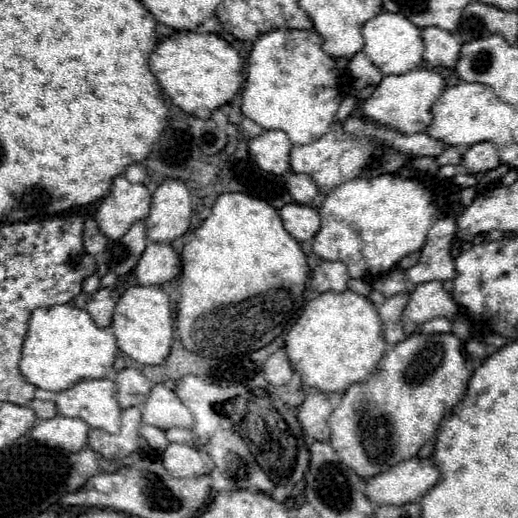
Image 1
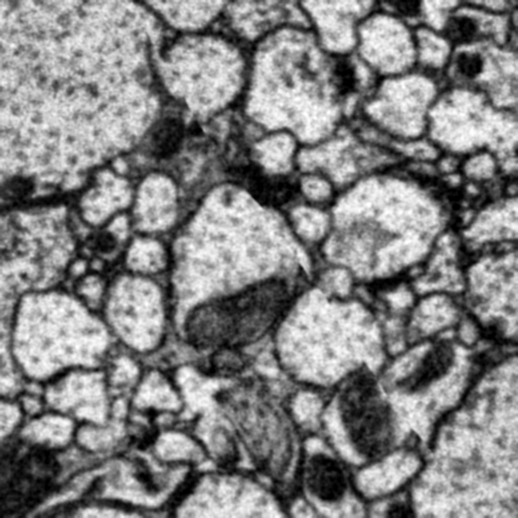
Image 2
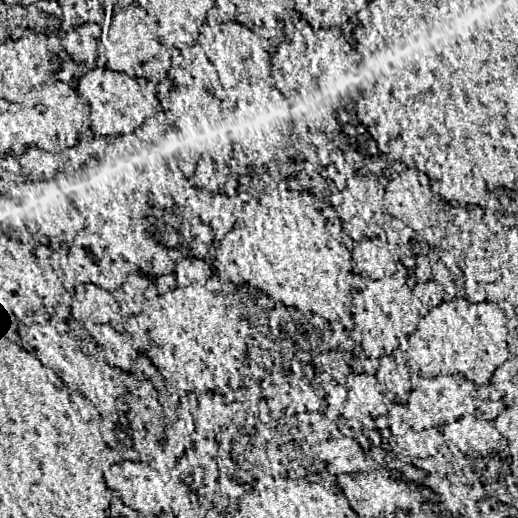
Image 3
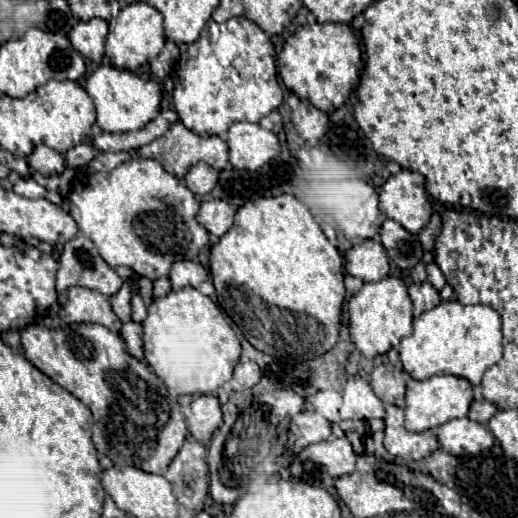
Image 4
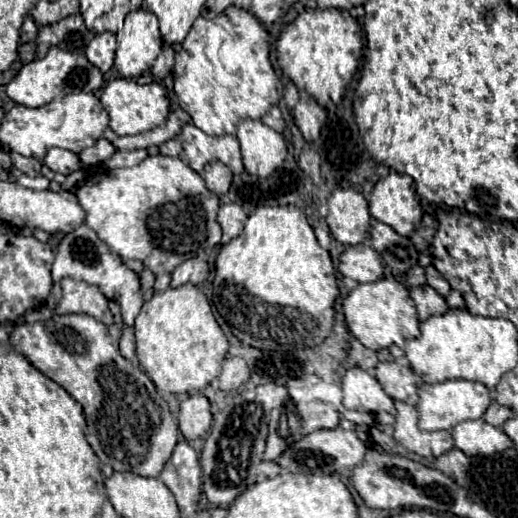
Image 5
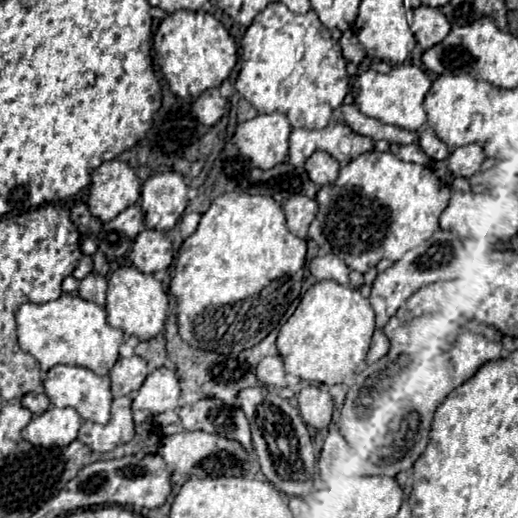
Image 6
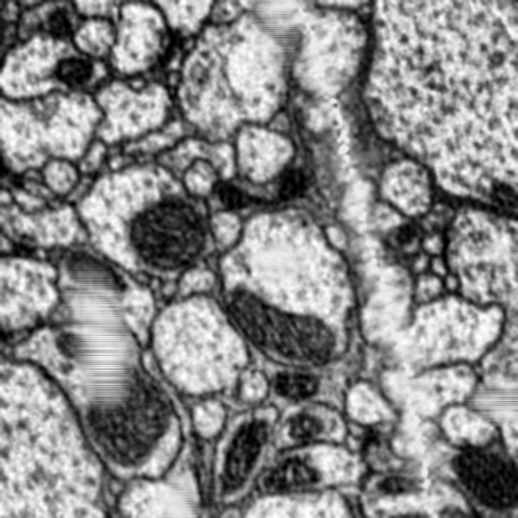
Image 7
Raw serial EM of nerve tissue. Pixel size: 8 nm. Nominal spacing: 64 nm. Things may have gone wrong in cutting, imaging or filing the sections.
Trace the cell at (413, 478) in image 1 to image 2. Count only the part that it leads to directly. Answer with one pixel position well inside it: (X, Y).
(390, 474)

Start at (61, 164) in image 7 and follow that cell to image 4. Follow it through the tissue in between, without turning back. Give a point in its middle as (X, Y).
(49, 162)

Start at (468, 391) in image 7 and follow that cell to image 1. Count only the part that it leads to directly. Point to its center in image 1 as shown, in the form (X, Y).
(93, 401)

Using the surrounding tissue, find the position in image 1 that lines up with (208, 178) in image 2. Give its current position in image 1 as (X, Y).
(217, 185)

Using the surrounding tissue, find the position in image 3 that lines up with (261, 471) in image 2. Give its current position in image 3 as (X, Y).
(257, 476)

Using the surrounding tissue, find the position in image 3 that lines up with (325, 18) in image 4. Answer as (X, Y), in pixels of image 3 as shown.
(319, 21)

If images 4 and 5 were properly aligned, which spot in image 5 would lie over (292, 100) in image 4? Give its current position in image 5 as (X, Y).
(291, 95)

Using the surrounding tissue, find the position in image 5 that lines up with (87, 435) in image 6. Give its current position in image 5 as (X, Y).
(446, 442)

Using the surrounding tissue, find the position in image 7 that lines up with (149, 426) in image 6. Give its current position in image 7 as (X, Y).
(373, 439)

